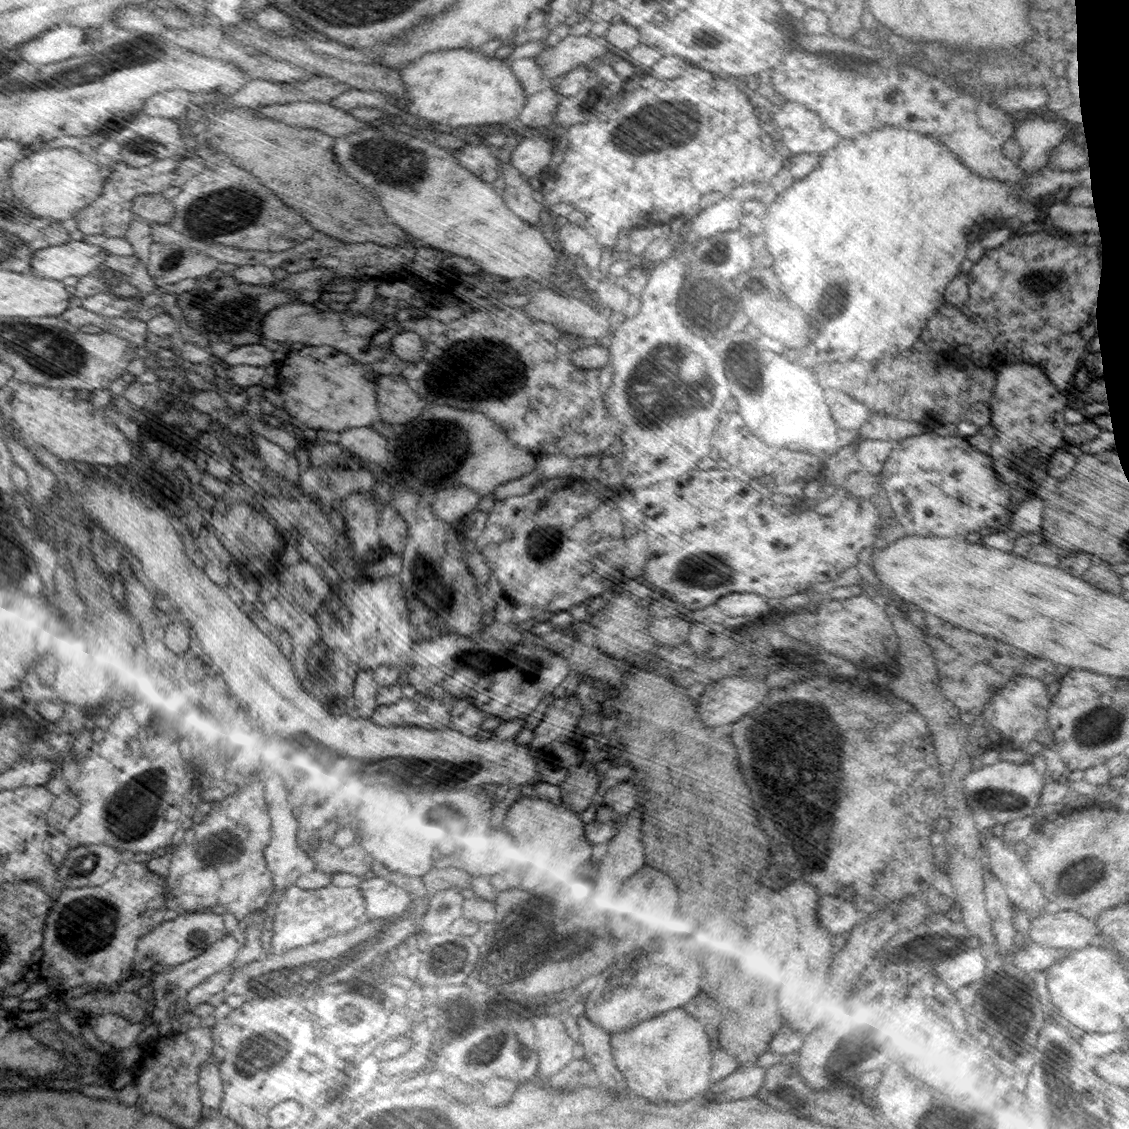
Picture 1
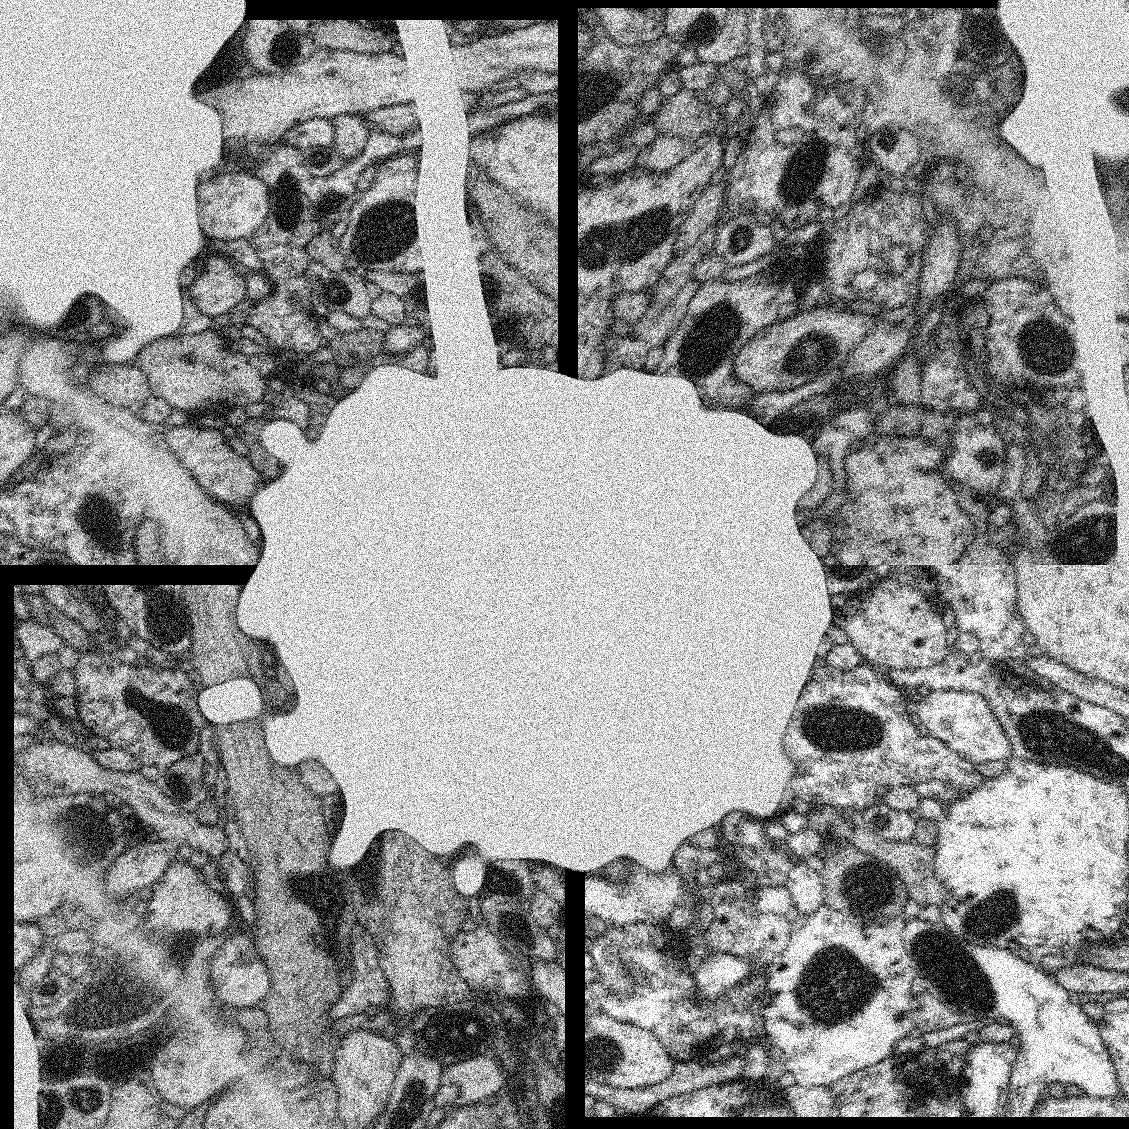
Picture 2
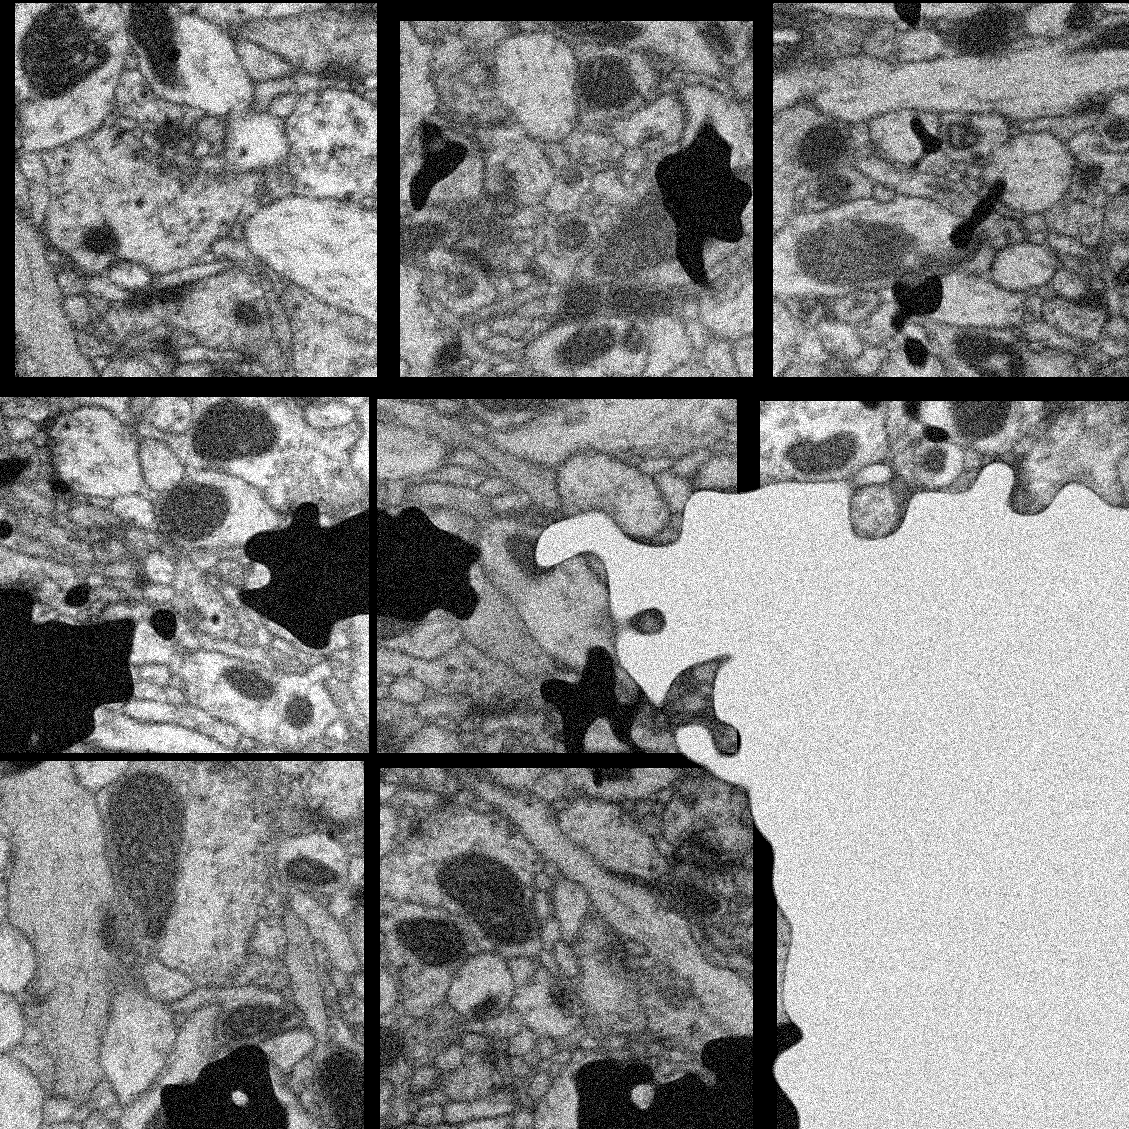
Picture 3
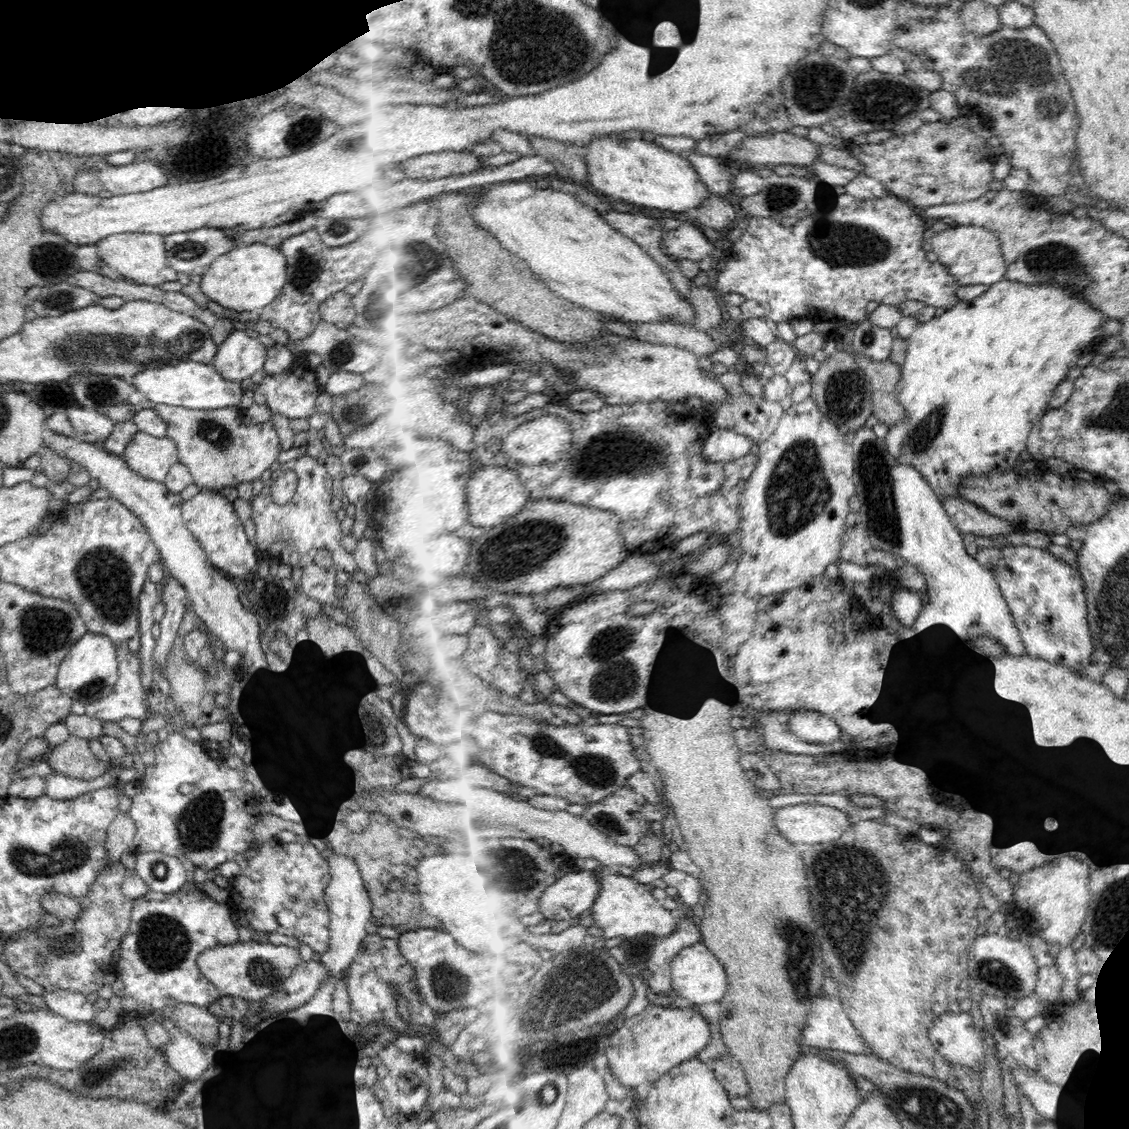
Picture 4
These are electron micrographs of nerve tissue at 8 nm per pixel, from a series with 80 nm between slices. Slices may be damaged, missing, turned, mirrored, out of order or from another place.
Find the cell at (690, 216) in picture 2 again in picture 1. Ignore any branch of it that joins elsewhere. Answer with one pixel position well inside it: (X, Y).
(64, 808)

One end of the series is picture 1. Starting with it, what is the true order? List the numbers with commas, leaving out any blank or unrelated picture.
1, 3, 4, 2

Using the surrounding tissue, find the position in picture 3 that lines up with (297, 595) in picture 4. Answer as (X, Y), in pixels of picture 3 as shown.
(730, 899)

